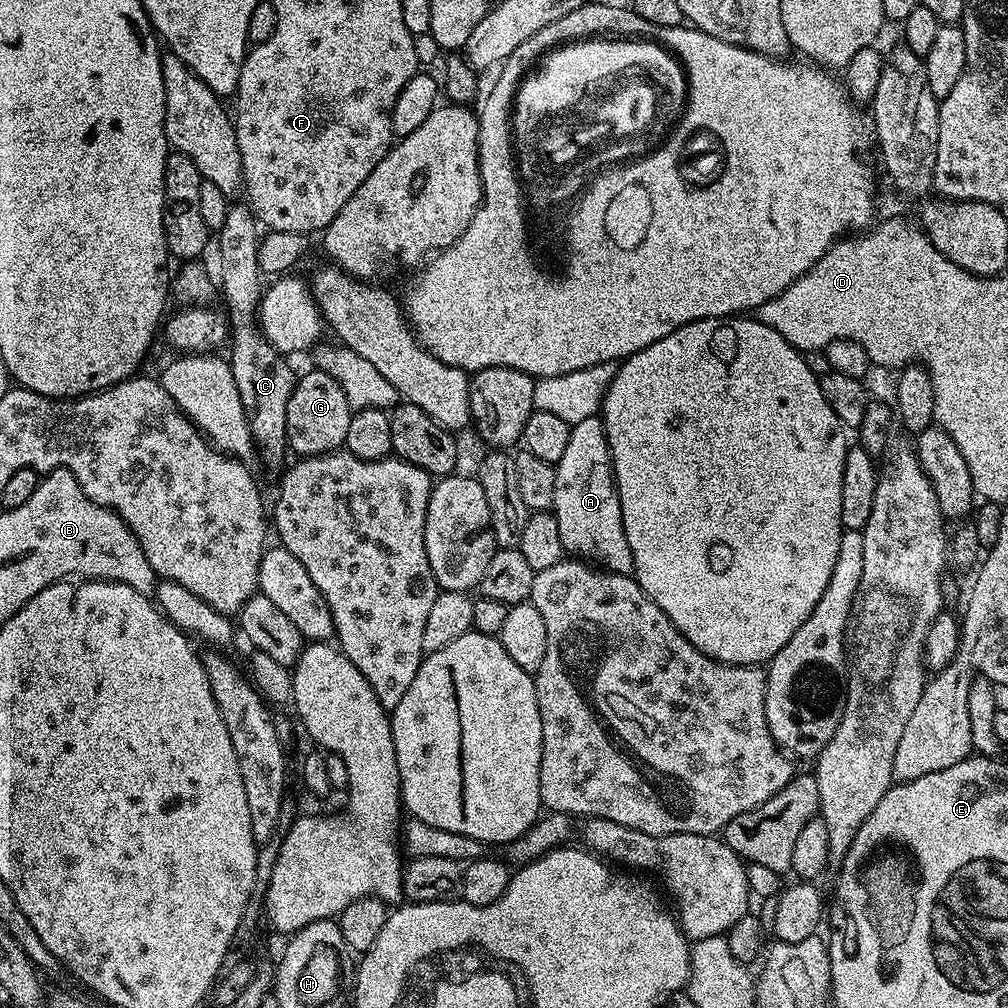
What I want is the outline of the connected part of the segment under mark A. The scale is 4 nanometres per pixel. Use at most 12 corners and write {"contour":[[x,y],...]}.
{"contour":[[599,415],[554,467],[565,553],[632,576]]}

